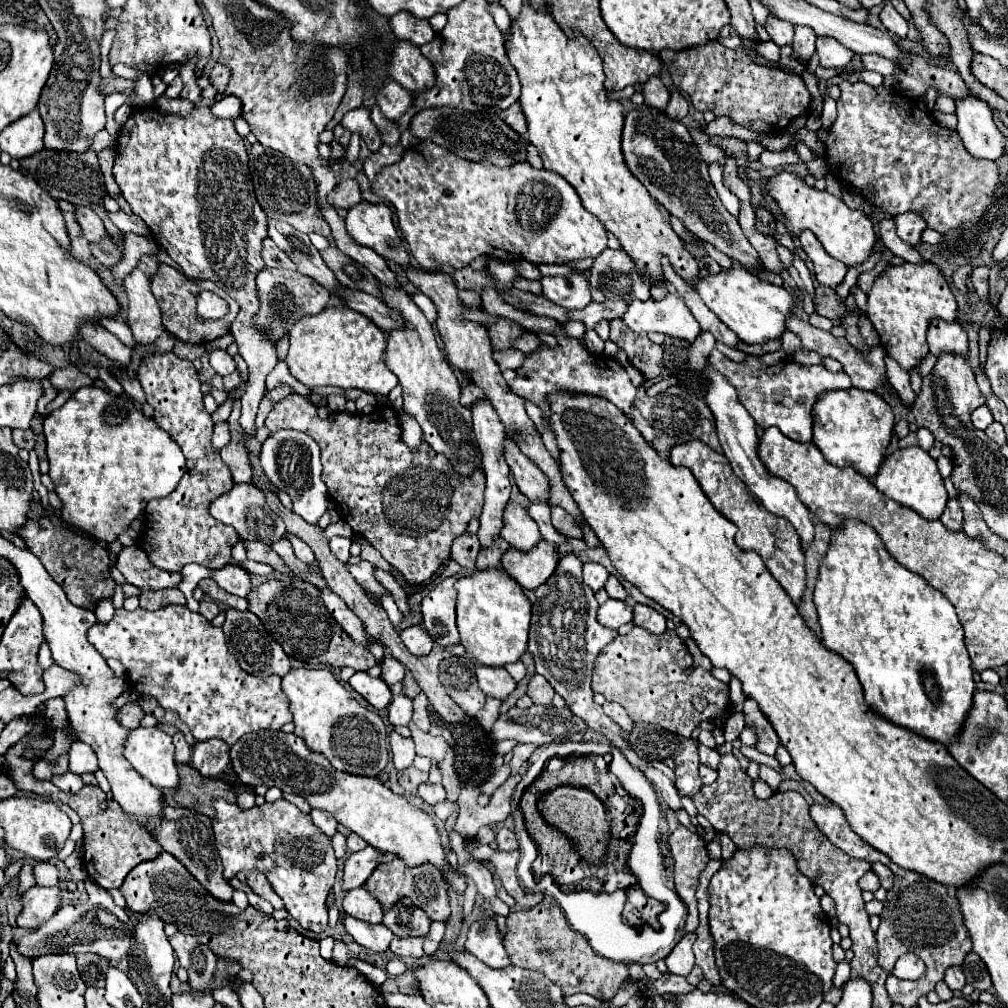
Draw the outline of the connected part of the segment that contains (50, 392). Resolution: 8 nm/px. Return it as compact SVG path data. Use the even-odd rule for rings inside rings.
M43 378L43 380L41 380L41 386L43 386L43 394L41 394L41 398L39 398L37 406L39 406L41 414L45 414L45 406L47 406L47 402L51 402L51 400L57 396L57 390L49 384L49 380L47 380L47 378Z

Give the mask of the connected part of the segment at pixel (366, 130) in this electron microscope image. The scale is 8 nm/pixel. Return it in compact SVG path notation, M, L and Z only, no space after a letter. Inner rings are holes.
M355 108L355 110L349 110L343 120L341 120L341 126L351 130L351 132L357 132L369 150L377 150L381 148L381 138L379 138L379 132L377 132L377 126L371 122L371 116L369 116L369 110L367 108Z

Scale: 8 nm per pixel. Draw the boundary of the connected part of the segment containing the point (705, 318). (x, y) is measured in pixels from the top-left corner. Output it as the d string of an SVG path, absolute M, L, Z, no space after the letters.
M667 260L663 262L663 274L665 274L665 278L677 288L679 296L685 300L685 304L689 306L689 310L693 312L693 316L695 316L697 322L701 324L701 330L711 332L711 334L717 338L717 342L723 342L723 344L727 344L727 346L731 346L731 348L737 348L737 344L741 342L739 336L733 334L733 330L729 330L729 328L701 302L701 298L699 298L699 294L695 292L695 288L693 288L691 284L687 284L683 278L679 278L679 276L673 272L673 268L669 266Z

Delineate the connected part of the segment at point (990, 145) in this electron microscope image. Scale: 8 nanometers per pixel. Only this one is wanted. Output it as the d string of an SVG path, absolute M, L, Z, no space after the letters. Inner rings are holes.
M973 94L955 100L957 104L957 132L965 144L965 148L977 156L987 160L997 160L1005 152L1005 138L997 130L991 108Z

